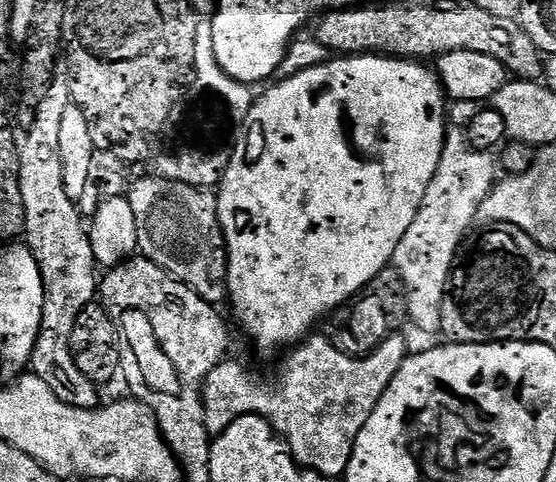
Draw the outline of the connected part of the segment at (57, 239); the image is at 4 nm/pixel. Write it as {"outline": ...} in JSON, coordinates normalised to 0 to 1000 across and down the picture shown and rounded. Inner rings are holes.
{"outline":[[[117,154],[95,164],[85,203],[70,212],[59,261],[47,280],[52,284],[36,301],[34,386],[41,394],[45,429],[41,498],[59,523],[81,587],[77,660],[63,710],[56,772],[77,784],[115,836],[169,849],[178,838],[176,799],[142,776],[142,759],[135,759],[135,743],[128,734],[128,685],[135,685],[135,660],[142,660],[156,633],[169,629],[178,606],[178,550],[164,519],[155,467],[146,467],[140,425],[121,402],[113,369],[106,268],[113,255],[113,228],[121,228],[128,212],[124,168],[126,160]]]}

